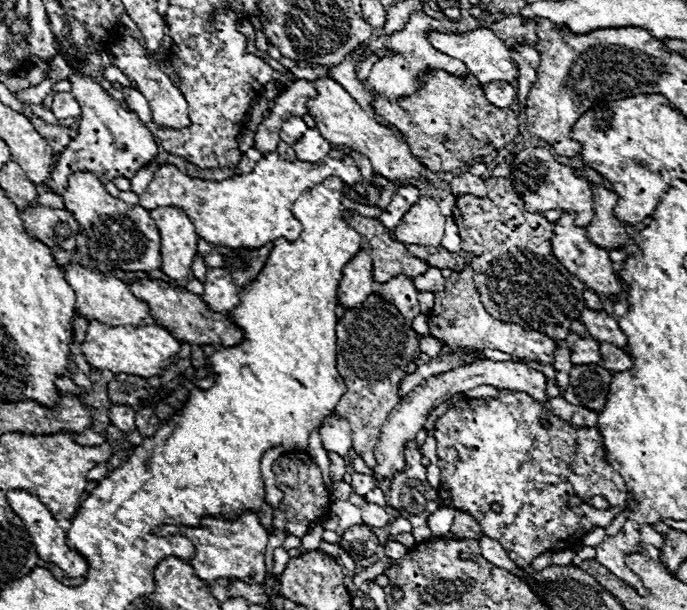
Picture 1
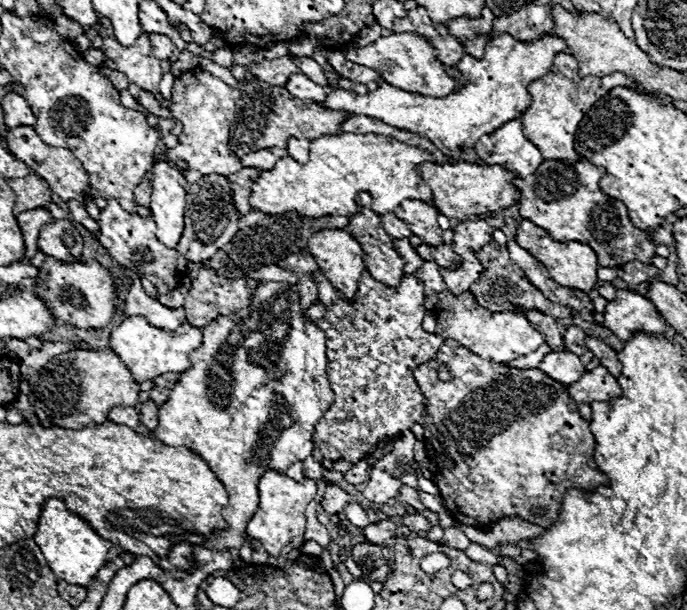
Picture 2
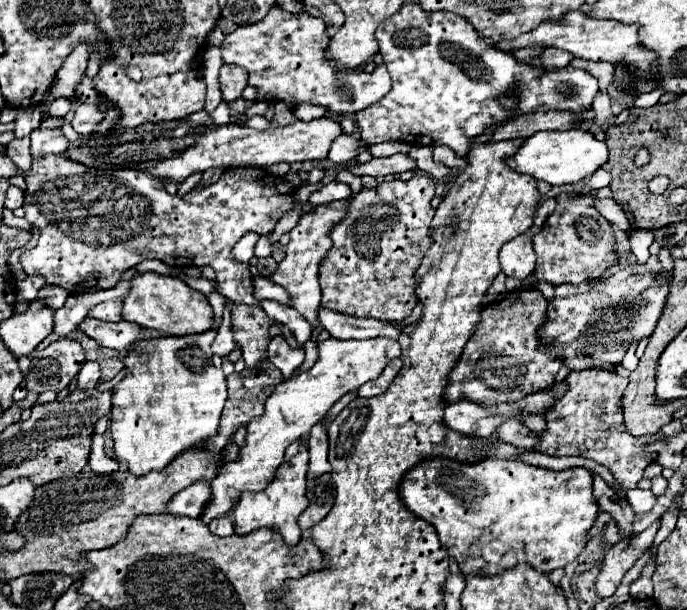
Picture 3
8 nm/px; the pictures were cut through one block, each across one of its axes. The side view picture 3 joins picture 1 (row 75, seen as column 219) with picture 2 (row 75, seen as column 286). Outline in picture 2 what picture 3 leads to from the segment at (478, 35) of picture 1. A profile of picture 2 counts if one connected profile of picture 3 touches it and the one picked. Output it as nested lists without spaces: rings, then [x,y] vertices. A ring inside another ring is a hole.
[[[402,32],[402,34],[390,34],[390,36],[380,36],[378,40],[374,40],[368,46],[354,46],[348,44],[342,54],[346,56],[346,60],[360,64],[360,66],[368,66],[372,70],[376,70],[380,74],[380,78],[400,90],[406,92],[416,92],[416,94],[424,94],[424,96],[434,96],[434,98],[442,98],[454,92],[456,82],[446,76],[442,62],[436,60],[434,56],[434,48],[418,34],[412,32]]]

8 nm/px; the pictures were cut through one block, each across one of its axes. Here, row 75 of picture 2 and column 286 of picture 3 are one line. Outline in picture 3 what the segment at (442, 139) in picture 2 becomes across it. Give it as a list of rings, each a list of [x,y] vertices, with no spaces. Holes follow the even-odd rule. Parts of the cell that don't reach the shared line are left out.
[[[302,446],[300,452],[292,460],[280,464],[280,468],[274,472],[272,482],[268,482],[268,486],[264,490],[260,490],[256,494],[244,492],[244,496],[240,496],[240,502],[234,508],[235,533],[244,535],[256,528],[272,528],[286,540],[288,546],[296,546],[296,542],[300,540],[300,528],[298,528],[296,520],[298,520],[300,512],[304,512],[304,508],[308,506],[306,468],[308,468],[308,450],[306,450],[306,446]]]

